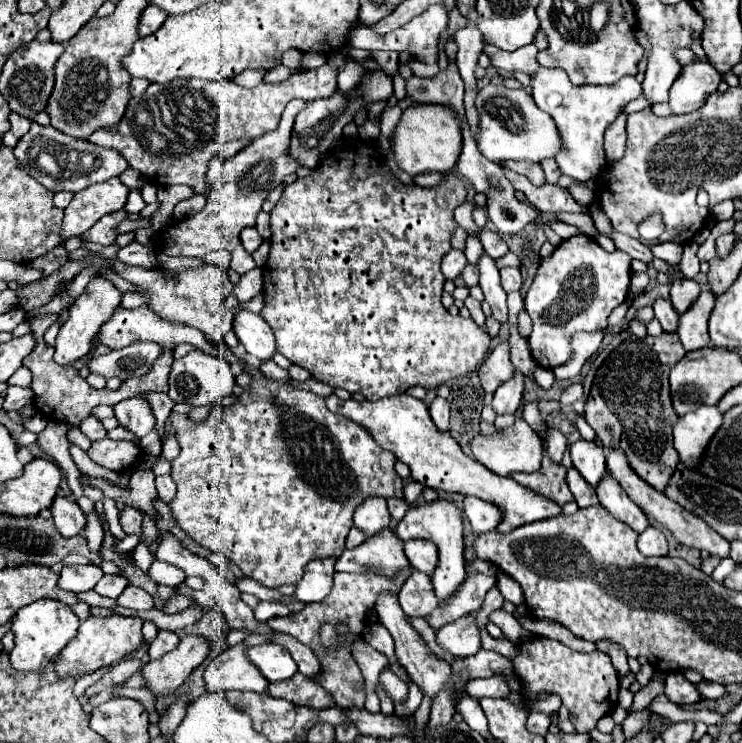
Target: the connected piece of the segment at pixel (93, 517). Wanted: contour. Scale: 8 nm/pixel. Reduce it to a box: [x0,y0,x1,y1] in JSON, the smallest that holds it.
[83,510,104,553]

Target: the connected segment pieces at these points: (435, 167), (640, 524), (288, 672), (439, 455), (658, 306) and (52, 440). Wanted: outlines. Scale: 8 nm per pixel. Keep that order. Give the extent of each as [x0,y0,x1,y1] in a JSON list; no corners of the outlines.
[[392,106,462,178],[596,476,648,532],[246,644,298,682],[326,394,562,534],[654,298,678,332],[38,420,78,488]]

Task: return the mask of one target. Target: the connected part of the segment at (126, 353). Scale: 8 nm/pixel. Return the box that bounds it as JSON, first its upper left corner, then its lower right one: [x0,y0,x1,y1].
[82,342,160,378]

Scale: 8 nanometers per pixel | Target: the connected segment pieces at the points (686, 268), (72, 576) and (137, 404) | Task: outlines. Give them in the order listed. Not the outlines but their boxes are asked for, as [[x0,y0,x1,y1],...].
[[679,241,700,272],[58,564,102,592],[114,398,156,440]]

